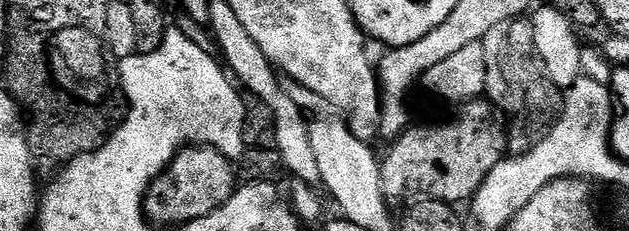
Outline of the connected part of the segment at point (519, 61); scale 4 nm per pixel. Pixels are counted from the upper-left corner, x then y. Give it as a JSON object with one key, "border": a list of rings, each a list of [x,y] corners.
{"border":[[[519,17],[511,19],[504,25],[496,25],[496,29],[488,29],[486,36],[481,41],[484,49],[484,61],[488,65],[488,81],[486,82],[485,98],[495,108],[498,107],[506,114],[510,122],[508,126],[508,147],[515,155],[522,155],[529,151],[540,138],[540,133],[545,133],[554,125],[562,109],[563,92],[548,77],[548,69],[536,49],[534,40],[534,24],[529,18]]]}

